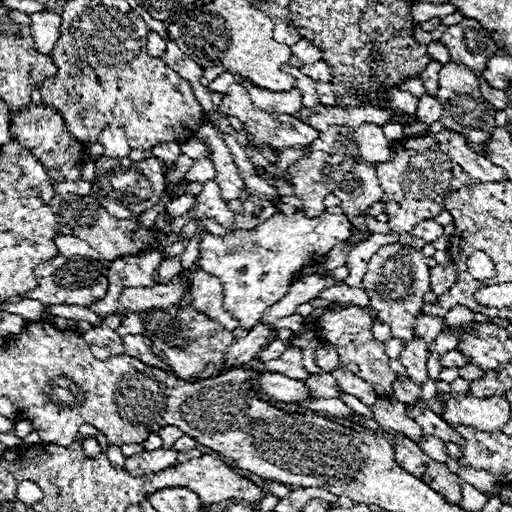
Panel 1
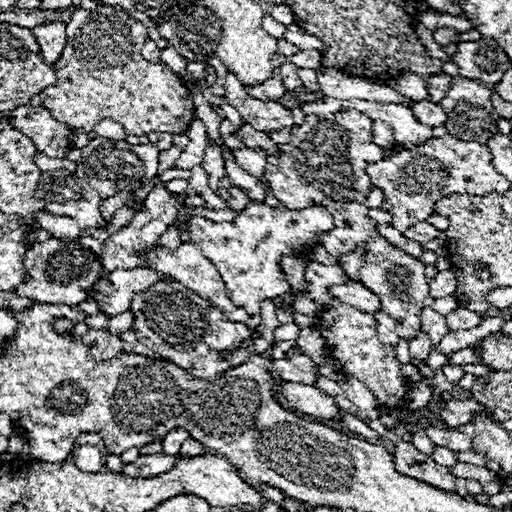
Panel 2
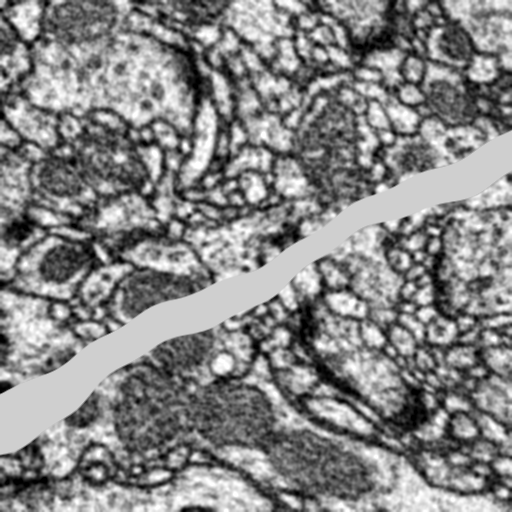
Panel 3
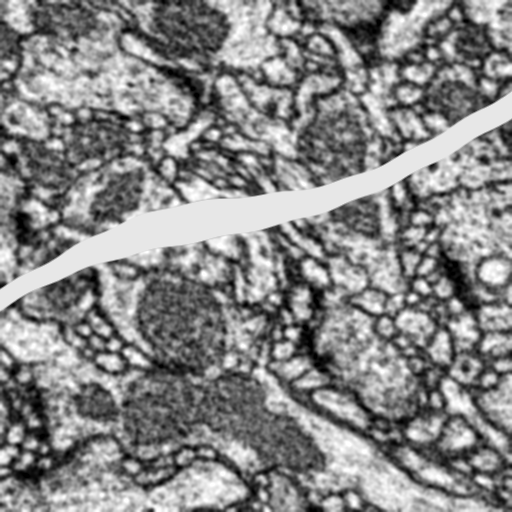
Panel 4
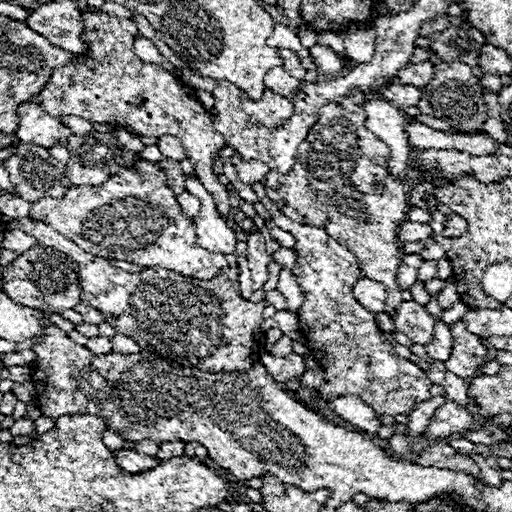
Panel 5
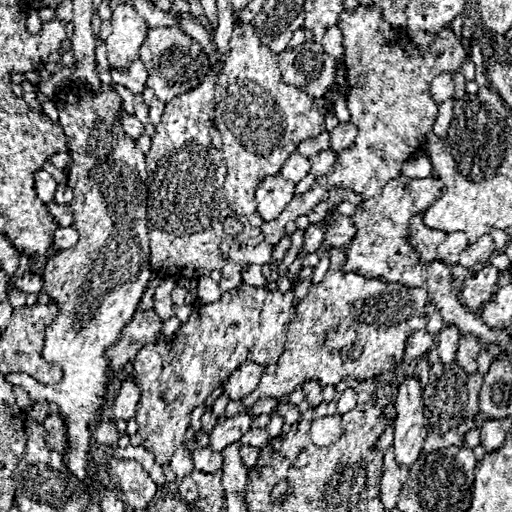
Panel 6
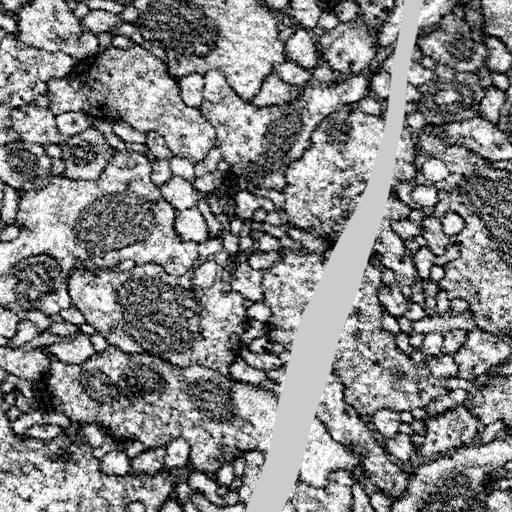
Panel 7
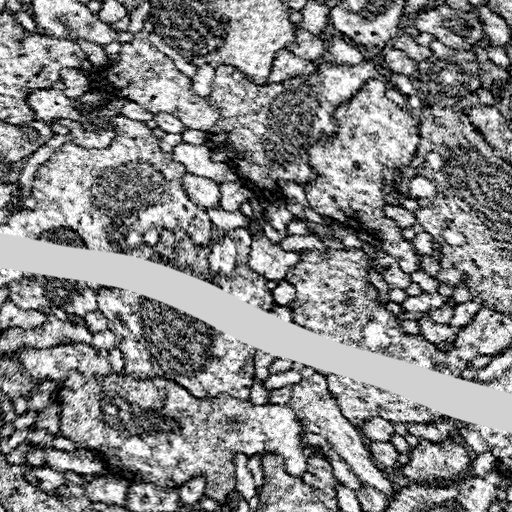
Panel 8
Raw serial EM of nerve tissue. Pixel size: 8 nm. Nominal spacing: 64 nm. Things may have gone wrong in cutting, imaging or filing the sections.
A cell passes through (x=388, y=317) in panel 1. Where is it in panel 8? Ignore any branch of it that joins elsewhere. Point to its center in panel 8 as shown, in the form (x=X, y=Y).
(x=351, y=192)

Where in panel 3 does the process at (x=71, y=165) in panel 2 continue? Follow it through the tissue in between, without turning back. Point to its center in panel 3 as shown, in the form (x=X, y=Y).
(x=32, y=152)

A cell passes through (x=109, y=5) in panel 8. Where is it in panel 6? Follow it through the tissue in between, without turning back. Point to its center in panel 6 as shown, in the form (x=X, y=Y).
(x=387, y=71)

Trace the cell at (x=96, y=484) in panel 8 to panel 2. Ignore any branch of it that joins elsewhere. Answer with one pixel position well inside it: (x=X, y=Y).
(x=150, y=466)

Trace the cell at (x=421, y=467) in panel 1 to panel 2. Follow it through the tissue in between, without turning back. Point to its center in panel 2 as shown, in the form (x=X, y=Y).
(x=409, y=462)

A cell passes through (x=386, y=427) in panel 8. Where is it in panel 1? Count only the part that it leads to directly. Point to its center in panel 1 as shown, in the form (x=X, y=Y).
(x=283, y=388)

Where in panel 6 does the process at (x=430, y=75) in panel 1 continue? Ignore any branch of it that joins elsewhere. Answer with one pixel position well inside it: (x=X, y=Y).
(x=469, y=347)

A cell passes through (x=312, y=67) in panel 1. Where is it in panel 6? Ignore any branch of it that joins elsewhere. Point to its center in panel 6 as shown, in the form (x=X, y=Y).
(x=480, y=286)

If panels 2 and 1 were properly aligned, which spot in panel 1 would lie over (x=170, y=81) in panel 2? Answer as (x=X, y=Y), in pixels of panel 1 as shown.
(x=175, y=85)

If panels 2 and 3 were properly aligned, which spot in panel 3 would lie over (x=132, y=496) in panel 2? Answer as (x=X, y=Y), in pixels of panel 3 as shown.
(x=139, y=509)

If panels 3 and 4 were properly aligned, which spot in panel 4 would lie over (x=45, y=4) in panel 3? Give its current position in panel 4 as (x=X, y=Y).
(x=31, y=0)

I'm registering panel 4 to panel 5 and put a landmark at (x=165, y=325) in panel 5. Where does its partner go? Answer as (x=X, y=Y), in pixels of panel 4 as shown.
(x=170, y=335)

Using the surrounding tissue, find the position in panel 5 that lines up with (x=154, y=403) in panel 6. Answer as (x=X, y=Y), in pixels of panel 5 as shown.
(x=375, y=389)

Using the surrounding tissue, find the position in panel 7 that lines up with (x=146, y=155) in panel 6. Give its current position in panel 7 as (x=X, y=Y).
(x=113, y=343)

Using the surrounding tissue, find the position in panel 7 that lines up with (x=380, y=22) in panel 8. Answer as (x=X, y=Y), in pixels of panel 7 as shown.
(x=365, y=46)

